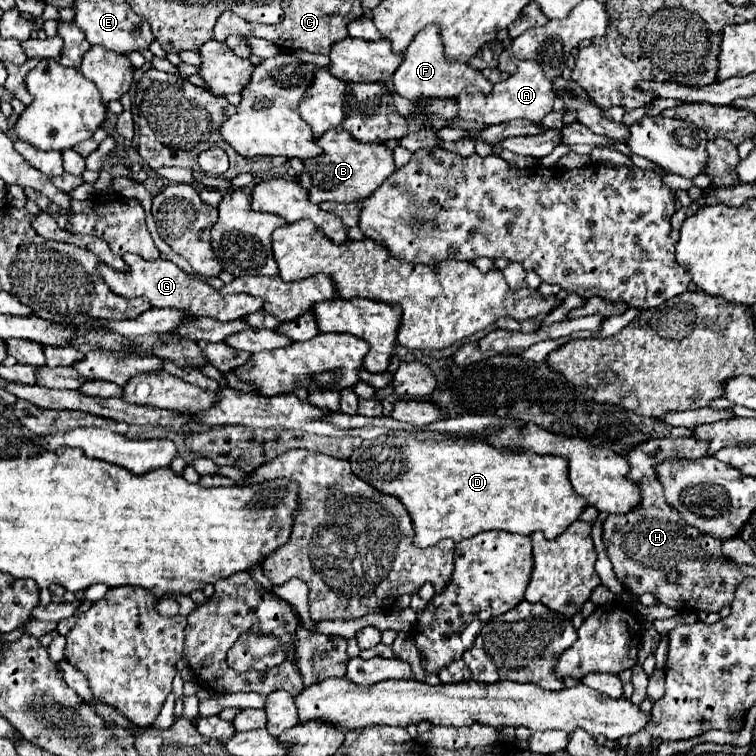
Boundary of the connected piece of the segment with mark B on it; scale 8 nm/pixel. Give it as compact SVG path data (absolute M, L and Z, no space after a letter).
M328 130L322 134L316 144L322 148L318 158L310 158L304 164L302 174L296 180L308 190L310 202L356 202L372 194L396 168L392 160L392 152L384 144L358 142L344 130Z

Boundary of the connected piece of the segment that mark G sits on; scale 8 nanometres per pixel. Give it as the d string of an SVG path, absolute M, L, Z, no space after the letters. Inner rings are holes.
M126 254L124 256L126 264L130 266L128 272L118 272L112 270L106 264L98 264L98 274L104 278L104 282L122 298L138 298L144 296L150 300L154 308L176 308L186 312L188 316L210 316L216 320L234 320L242 318L246 314L252 314L262 308L262 298L254 298L250 294L240 294L238 298L234 296L234 310L228 308L228 302L224 296L218 294L218 290L210 288L202 280L196 280L188 276L184 270L180 270L176 264L170 260L144 260L138 254Z

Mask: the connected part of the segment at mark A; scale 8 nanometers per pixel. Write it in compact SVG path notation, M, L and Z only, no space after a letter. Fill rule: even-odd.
M518 60L518 72L508 76L504 82L498 82L492 90L492 94L482 96L482 92L474 86L462 90L458 96L458 118L462 120L474 120L480 124L502 124L510 120L530 120L540 122L548 112L552 112L554 94L552 94L552 82L544 76L538 62L530 60Z

